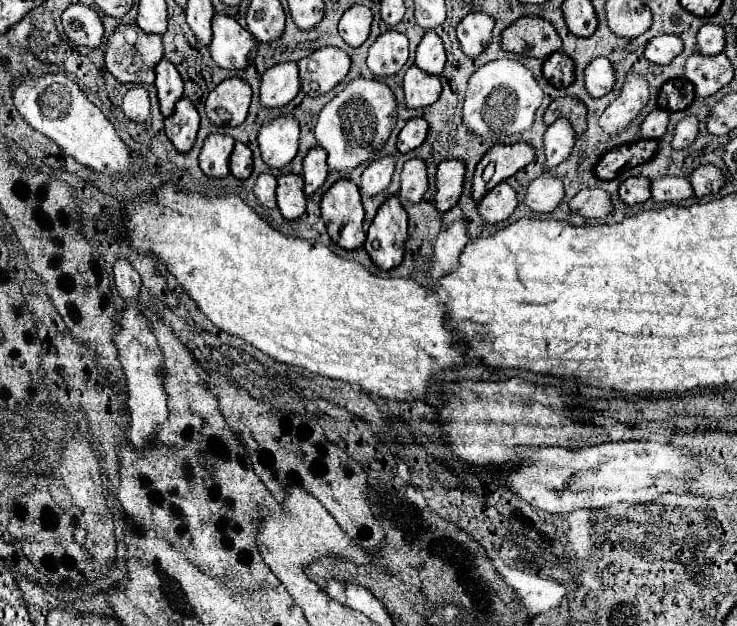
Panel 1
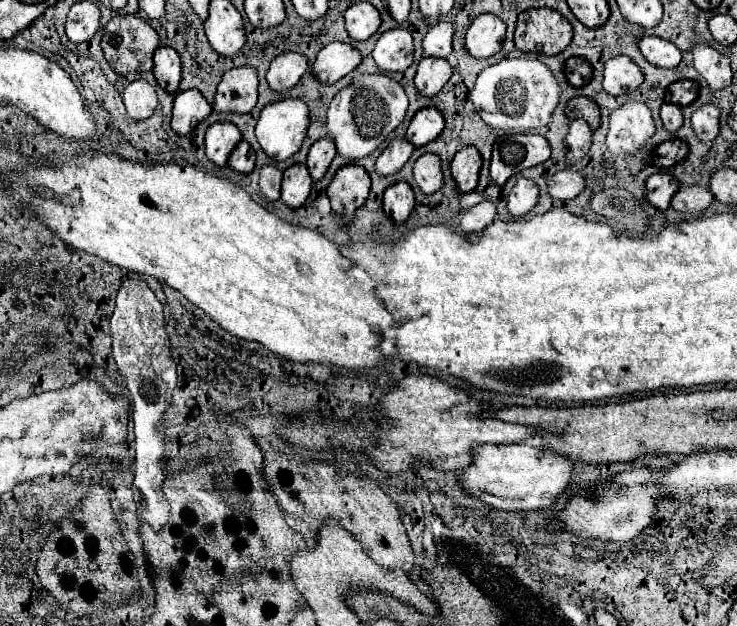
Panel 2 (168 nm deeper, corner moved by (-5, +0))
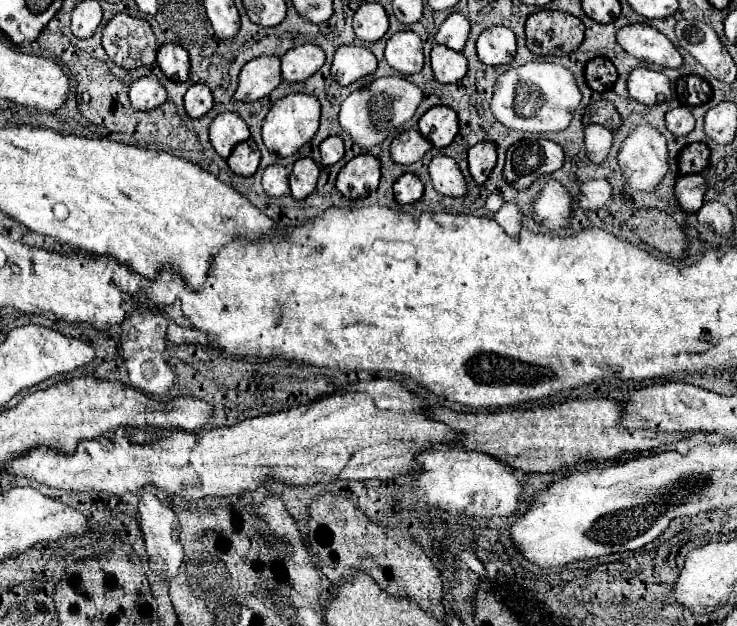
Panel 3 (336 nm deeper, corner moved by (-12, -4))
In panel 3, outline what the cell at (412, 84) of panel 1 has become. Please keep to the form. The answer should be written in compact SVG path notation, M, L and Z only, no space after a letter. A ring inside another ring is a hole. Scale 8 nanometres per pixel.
M434 44L432 48L432 70L438 82L452 84L464 78L468 72L468 62L462 52L452 52L450 48L444 48L440 44Z

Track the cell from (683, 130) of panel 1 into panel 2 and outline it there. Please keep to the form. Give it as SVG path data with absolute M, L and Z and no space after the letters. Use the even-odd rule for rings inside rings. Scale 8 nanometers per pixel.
M713 104L701 106L691 116L693 132L701 142L709 142L719 134L719 108Z

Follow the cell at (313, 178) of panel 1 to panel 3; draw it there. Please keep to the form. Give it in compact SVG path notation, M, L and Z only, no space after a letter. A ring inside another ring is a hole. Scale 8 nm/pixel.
M328 136L320 144L320 154L322 154L322 164L330 166L336 164L344 156L344 142L340 136Z

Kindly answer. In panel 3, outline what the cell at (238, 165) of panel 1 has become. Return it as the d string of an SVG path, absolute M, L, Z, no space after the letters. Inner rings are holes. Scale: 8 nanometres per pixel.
M252 138L240 142L228 158L230 170L240 176L252 176L258 168L258 162L260 162L260 150Z

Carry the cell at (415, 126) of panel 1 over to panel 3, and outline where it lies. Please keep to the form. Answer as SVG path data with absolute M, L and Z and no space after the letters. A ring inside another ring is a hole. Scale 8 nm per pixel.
M434 106L420 118L420 132L434 146L448 146L458 134L458 116L448 106Z

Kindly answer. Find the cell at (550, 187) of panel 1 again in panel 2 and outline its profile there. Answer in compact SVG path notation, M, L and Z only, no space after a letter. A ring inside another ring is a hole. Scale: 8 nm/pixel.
M561 170L547 180L547 192L555 200L571 200L585 188L585 180L581 172Z

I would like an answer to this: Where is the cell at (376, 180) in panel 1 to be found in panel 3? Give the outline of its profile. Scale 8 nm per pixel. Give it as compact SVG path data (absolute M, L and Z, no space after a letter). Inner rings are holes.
M406 130L392 140L390 152L392 152L392 158L396 164L414 164L430 148L432 148L432 144L418 130Z

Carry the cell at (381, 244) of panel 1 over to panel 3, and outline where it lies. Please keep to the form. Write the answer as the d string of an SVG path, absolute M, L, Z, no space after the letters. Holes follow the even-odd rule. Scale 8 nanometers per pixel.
M404 174L394 184L394 198L398 204L414 204L422 198L424 184L416 174Z

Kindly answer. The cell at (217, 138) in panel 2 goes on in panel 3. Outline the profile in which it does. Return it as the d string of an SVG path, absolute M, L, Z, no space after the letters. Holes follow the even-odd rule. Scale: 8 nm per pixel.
M232 112L218 114L214 118L214 122L210 124L210 142L224 160L230 156L230 152L234 150L236 144L240 144L248 138L250 138L250 132L248 132L246 122Z

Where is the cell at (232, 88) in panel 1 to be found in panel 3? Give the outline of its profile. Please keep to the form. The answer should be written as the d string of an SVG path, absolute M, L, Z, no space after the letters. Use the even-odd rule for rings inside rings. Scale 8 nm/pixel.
M260 56L250 60L240 72L240 84L234 94L236 100L254 102L268 96L282 80L280 58L278 56Z

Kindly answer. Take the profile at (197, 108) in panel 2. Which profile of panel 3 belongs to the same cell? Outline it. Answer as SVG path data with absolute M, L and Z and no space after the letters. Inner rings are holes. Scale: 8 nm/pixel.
M206 84L190 86L188 92L184 94L184 104L186 104L186 112L190 118L202 118L214 106L210 88Z

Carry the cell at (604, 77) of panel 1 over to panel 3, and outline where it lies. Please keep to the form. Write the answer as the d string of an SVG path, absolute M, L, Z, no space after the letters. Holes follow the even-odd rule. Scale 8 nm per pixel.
M648 68L632 70L628 78L628 92L634 100L648 106L672 100L670 80L664 74L648 70Z

